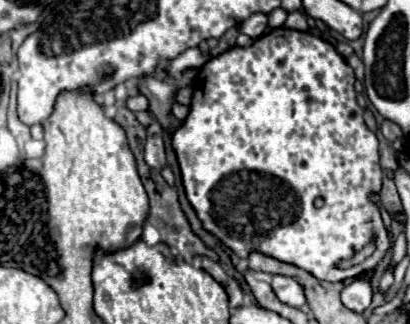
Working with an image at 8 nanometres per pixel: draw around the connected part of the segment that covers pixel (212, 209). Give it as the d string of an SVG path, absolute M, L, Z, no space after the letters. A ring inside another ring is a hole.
M275 28L269 34L263 34L257 38L249 48L235 46L209 62L205 62L199 68L199 74L193 82L193 100L191 100L191 112L183 120L183 124L175 130L173 134L173 148L179 160L181 168L181 178L183 178L183 188L187 194L189 204L197 212L197 218L201 220L203 228L215 236L217 242L227 246L231 252L235 252L239 258L249 258L253 252L261 252L265 256L271 256L275 260L295 264L309 274L313 274L317 280L329 280L329 282L339 282L353 278L361 272L367 272L379 264L379 260L385 256L389 250L389 234L381 218L379 206L371 200L371 194L381 192L381 180L383 180L383 170L379 164L379 152L377 152L377 136L365 126L363 122L363 110L359 108L355 100L355 76L353 68L347 66L343 56L337 54L337 50L309 34L309 32L299 32L299 30L289 30L289 28ZM315 198L323 198L325 204L323 208L315 208L313 202ZM369 242L375 242L375 252L363 260L361 264L347 268L347 270L337 270L335 264L345 258L353 258L359 250L363 250Z

